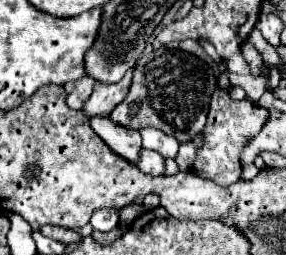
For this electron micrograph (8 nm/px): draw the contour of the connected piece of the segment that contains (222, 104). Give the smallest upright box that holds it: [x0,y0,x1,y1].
[192,86,268,186]

